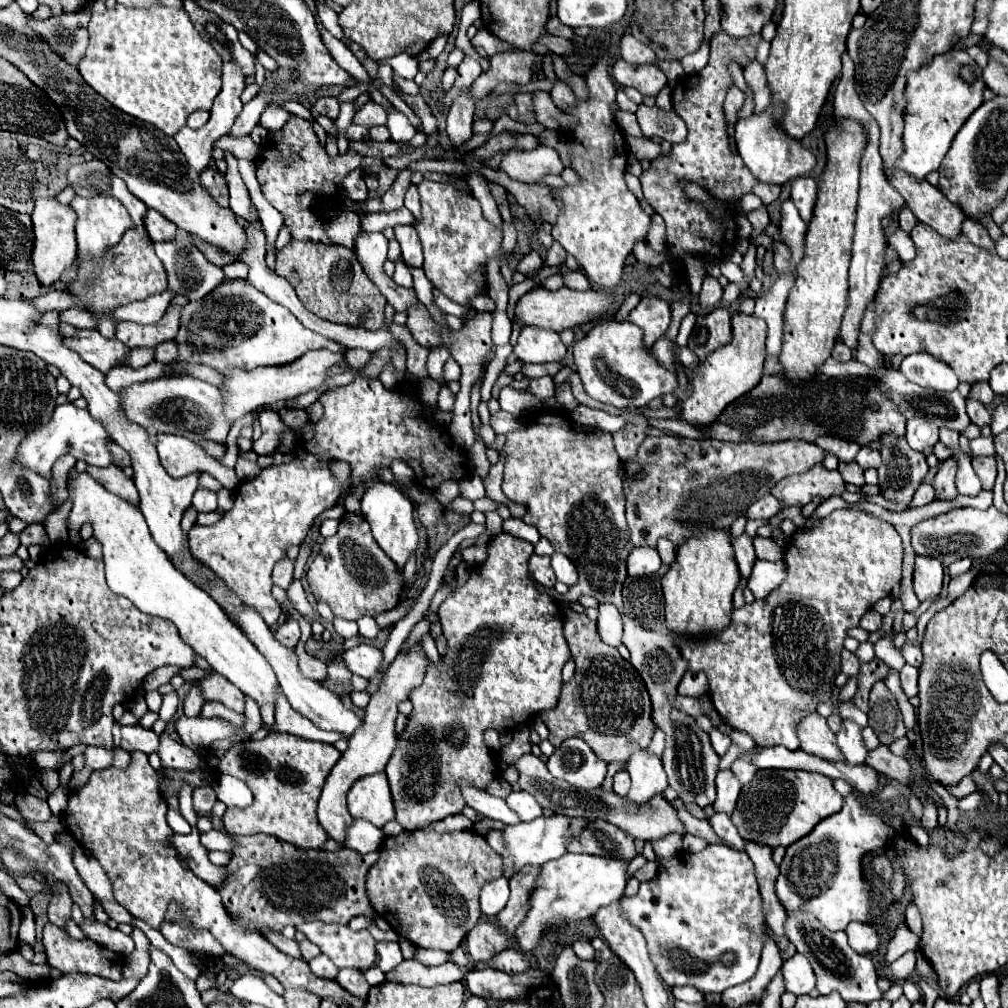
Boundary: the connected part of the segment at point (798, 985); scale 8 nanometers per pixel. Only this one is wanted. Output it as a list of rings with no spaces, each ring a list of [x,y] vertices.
[[[794,954],[792,958],[788,958],[782,966],[782,972],[786,990],[796,996],[808,994],[816,986],[816,974],[804,954]]]

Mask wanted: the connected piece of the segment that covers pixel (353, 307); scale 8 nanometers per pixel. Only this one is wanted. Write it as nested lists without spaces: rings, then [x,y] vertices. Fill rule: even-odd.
[[[290,240],[276,254],[276,274],[292,284],[300,302],[312,314],[328,322],[348,324],[348,326],[364,324],[366,330],[386,328],[386,316],[384,316],[386,298],[382,298],[374,282],[366,278],[360,262],[356,260],[354,250],[346,246]]]

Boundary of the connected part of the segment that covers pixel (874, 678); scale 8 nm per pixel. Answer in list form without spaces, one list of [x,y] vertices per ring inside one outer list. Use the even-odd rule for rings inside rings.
[[[874,658],[874,660],[868,662],[868,664],[862,664],[860,674],[858,674],[858,692],[856,692],[856,696],[854,696],[854,704],[856,704],[862,712],[868,712],[868,710],[870,710],[870,706],[868,706],[870,690],[872,690],[872,686],[874,686],[874,682],[886,680],[888,670],[890,670],[890,668],[888,668],[882,660],[878,660],[878,658]]]

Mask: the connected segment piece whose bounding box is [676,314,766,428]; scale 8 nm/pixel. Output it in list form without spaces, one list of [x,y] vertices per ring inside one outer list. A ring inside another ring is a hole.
[[[736,314],[732,316],[732,340],[726,346],[720,346],[704,362],[698,364],[696,370],[688,370],[690,380],[690,396],[680,400],[676,406],[680,408],[678,420],[684,420],[696,428],[708,428],[722,410],[740,398],[742,394],[750,392],[760,378],[762,378],[762,358],[766,358],[766,324],[760,318]]]

